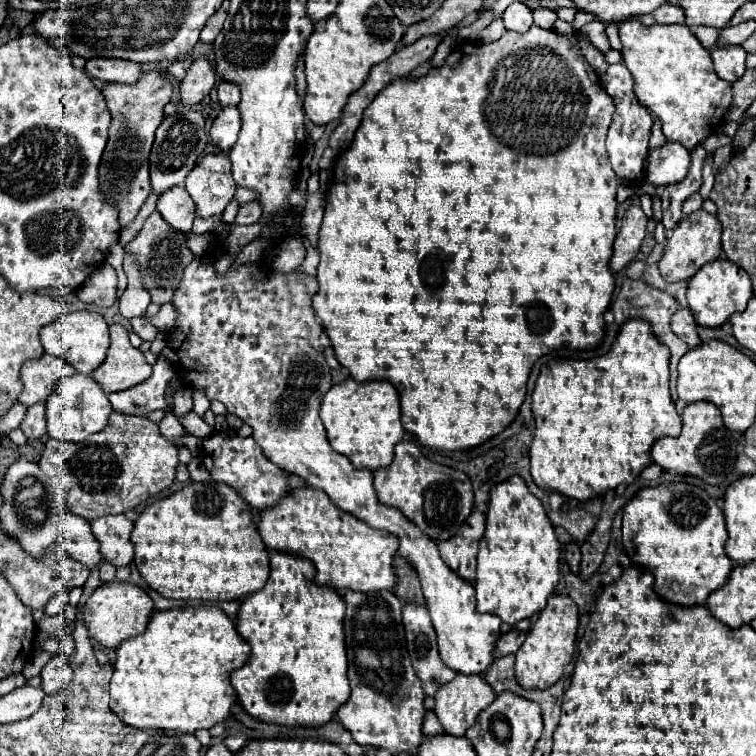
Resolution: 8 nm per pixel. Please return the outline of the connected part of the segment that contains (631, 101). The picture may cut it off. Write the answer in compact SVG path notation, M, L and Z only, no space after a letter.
M622 63L610 65L608 73L602 81L604 81L606 93L610 97L614 97L614 101L616 101L614 121L612 121L612 127L610 127L608 137L606 137L606 149L610 155L612 169L616 171L618 177L628 179L630 183L638 183L638 181L642 181L642 175L644 175L644 157L648 151L652 117L650 117L648 109L638 101L638 97L634 93L634 77Z

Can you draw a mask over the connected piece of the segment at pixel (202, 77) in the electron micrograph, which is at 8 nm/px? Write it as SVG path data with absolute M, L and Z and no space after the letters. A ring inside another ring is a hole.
M202 57L192 63L192 67L186 71L184 79L180 81L180 105L192 107L198 105L214 87L216 75L210 67L210 63Z

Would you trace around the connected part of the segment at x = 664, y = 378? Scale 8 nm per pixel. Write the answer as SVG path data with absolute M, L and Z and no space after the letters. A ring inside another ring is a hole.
M626 319L606 355L586 361L564 359L544 364L532 395L536 431L530 445L530 471L536 485L582 503L594 495L604 495L608 489L616 489L620 483L630 485L640 471L650 465L652 443L660 437L680 433L680 415L668 389L668 359L670 351L654 337L650 321Z

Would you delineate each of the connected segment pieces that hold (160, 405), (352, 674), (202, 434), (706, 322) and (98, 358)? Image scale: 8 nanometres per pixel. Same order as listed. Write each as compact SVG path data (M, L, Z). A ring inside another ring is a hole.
M164 355L158 357L154 365L154 373L146 383L140 383L138 387L120 391L120 393L110 393L108 399L118 413L126 415L144 415L154 409L164 409L168 411L170 405L166 401L166 385L174 377L174 367L168 363Z
M346 591L346 619L344 619L344 633L346 633L346 653L348 653L348 679L352 687L350 699L340 705L336 717L340 723L354 735L354 741L360 745L374 745L384 747L392 755L400 753L416 753L418 741L422 741L422 717L424 717L424 691L420 687L420 679L410 663L406 641L404 641L404 627L402 627L402 603L392 591Z
M190 411L184 419L182 419L182 425L184 425L184 429L190 433L190 435L194 435L194 437L198 437L198 439L206 439L206 437L210 437L212 433L214 433L214 427L210 427L204 419L200 419L194 411Z
M716 259L712 263L706 263L688 281L688 305L696 323L702 327L720 327L732 313L746 309L752 295L754 289L748 273L730 259Z
M90 311L68 313L68 315L62 315L60 319L52 321L50 325L40 329L40 341L48 353L64 359L78 373L86 373L86 375L90 375L104 361L104 357L110 349L108 323L104 321L102 315L90 313Z

